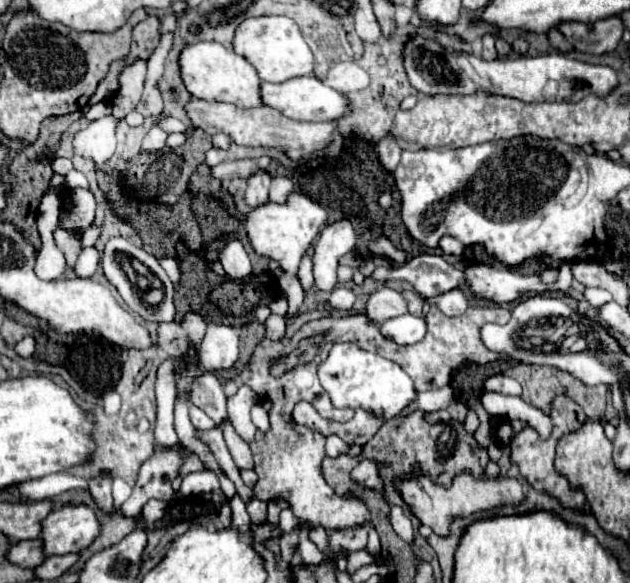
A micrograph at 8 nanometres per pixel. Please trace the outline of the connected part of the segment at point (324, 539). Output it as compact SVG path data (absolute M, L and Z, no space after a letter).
M314 527L314 529L308 529L308 535L310 539L318 545L320 551L330 551L330 543L328 543L328 533L322 529L322 527Z

